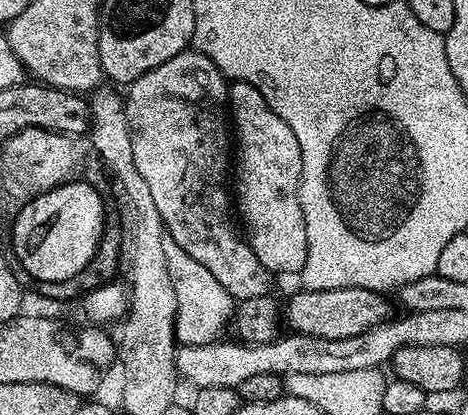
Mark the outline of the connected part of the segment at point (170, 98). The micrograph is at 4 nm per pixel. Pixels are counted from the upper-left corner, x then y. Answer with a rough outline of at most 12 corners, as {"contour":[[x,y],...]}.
{"contour":[[187,50],[124,92],[174,239],[239,301],[267,295],[232,215],[227,77]]}

